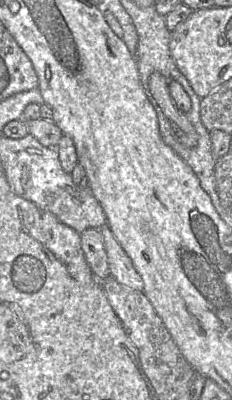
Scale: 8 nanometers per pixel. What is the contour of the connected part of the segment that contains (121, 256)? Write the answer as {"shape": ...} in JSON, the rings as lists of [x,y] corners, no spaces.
{"shape":[[[106,224],[99,230],[103,237],[107,254],[110,277],[132,290],[143,291],[144,284],[141,277],[136,272],[131,259],[114,237],[109,226]]]}

